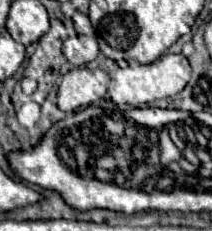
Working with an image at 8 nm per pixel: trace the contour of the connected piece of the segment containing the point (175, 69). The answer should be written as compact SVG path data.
M165 54L159 60L145 64L145 66L137 64L137 66L119 68L111 76L111 84L107 88L107 98L119 106L127 104L127 106L139 108L139 106L151 104L159 98L173 98L175 94L179 94L187 86L189 76L191 76L191 66L183 54Z

